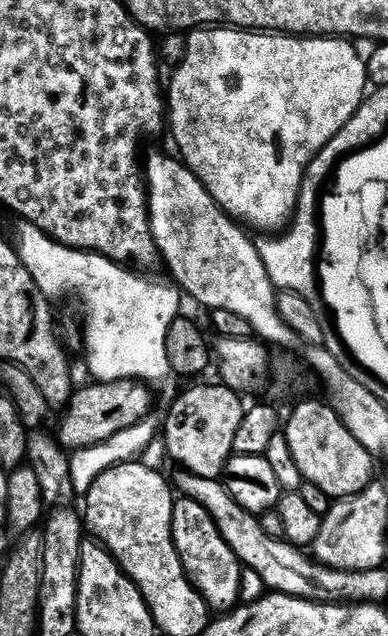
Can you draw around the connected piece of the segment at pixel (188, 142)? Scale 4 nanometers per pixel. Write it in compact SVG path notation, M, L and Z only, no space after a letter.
M199 28L189 31L186 42L186 51L182 54L182 63L174 70L174 75L170 78L170 94L168 90L168 126L170 122L170 130L174 133L174 142L178 145L177 153L180 155L181 161L185 162L190 167L190 171L199 178L206 186L207 192L211 194L218 202L218 205L235 220L241 220L243 223L251 222L254 226L282 226L285 227L287 223L294 217L294 212L298 208L298 197L302 191L302 181L306 175L307 170L310 169L312 160L320 153L325 146L331 142L335 136L344 128L344 124L348 124L348 120L352 120L354 113L362 106L363 102L368 97L368 79L366 76L366 58L357 50L353 41L340 38L337 36L295 36L293 34L284 34L281 32L255 32L252 30L240 30L237 28Z

